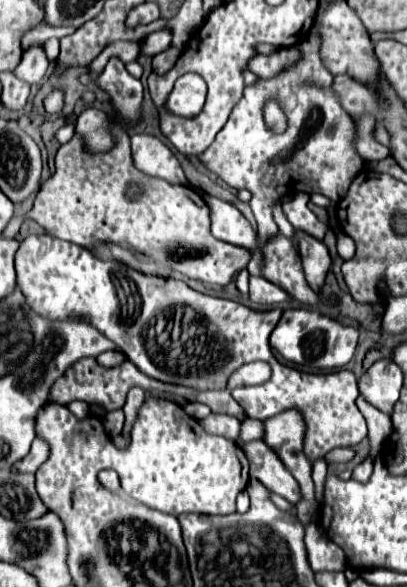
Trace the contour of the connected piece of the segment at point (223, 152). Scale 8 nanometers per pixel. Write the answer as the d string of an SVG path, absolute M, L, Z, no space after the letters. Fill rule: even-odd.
M315 26L311 28L305 42L301 42L301 60L275 76L273 80L259 80L255 86L247 86L243 98L233 108L225 128L217 134L215 142L203 152L201 162L223 178L231 188L251 190L251 210L257 220L259 242L251 250L247 272L251 276L261 276L263 252L261 248L279 234L277 224L271 216L271 206L287 194L297 192L319 192L333 202L347 196L351 182L363 170L363 158L355 148L357 124L343 112L339 96L331 90L333 76L323 68L319 60L319 36L315 36ZM277 100L287 116L285 132L275 134L263 118L263 104Z

